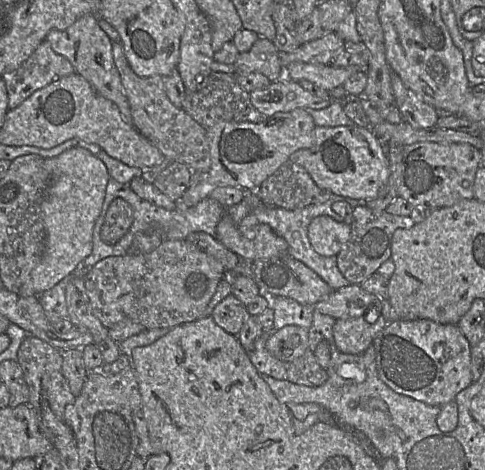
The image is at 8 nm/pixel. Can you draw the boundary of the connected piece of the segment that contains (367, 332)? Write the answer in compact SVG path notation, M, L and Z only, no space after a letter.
M379 310L372 311L373 313L366 313L363 317L336 319L333 338L340 352L359 355L373 344L388 321L381 316Z

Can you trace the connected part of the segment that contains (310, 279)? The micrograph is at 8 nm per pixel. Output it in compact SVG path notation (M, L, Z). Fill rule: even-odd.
M290 254L279 255L268 259L257 259L251 262L254 281L262 293L292 298L300 304L314 306L327 298L333 291L330 286L313 270Z

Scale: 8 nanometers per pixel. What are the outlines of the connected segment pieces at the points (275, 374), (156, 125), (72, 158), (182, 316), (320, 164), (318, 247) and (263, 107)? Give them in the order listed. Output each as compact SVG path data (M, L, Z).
M263 329L261 335L255 340L248 356L259 374L266 374L278 380L287 378L287 362L272 356L266 349L266 342L275 330Z
M120 40L112 42L112 55L129 102L132 125L156 146L165 158L183 163L192 171L208 172L211 157L206 128L168 99L162 76L140 77L134 73L124 55Z
M80 147L45 159L45 168L52 177L48 194L41 204L46 244L41 261L31 273L33 287L38 295L71 274L91 253L93 228L100 215L110 177L105 164Z
M185 239L165 240L147 253L128 253L108 256L93 265L84 277L84 285L92 313L109 328L122 319L142 324L146 329L173 328L173 325L192 322L203 317L218 283L226 269L212 256Z
M357 125L316 126L313 146L294 152L289 160L305 168L320 189L358 201L376 198L390 175L389 162L378 139L370 128Z
M330 216L315 217L309 224L308 237L313 249L325 257L337 256L351 235L351 225Z
M278 80L268 88L249 92L251 106L265 117L295 109L319 110L330 106L335 99L322 99L303 89L298 82Z

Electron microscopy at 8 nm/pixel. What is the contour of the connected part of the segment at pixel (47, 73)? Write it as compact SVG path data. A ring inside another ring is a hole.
M44 40L18 69L1 77L7 89L8 109L15 109L35 91L74 73L69 60L54 52Z

